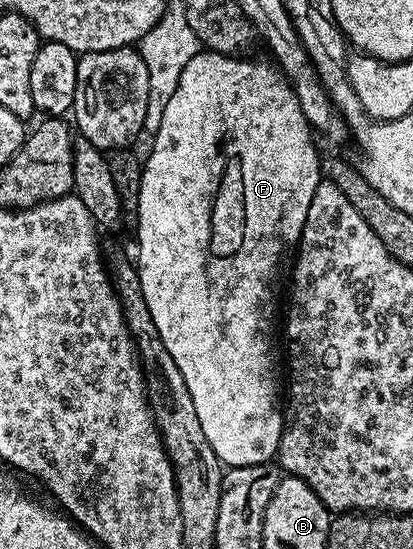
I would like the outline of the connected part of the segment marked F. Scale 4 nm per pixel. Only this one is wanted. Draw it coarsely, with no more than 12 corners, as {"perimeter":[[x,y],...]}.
{"perimeter":[[201,52],[136,269],[223,467],[278,453],[274,293],[324,181],[273,61]]}

